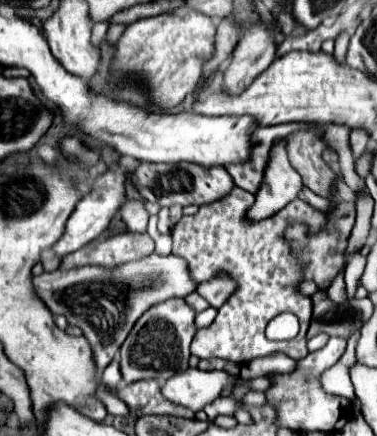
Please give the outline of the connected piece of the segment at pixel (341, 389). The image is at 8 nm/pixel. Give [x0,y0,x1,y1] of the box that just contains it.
[320,331,360,399]

